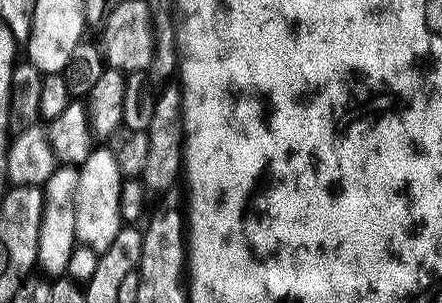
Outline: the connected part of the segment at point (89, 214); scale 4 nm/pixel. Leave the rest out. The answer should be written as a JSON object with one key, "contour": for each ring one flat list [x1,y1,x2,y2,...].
{"contour":[[95,147,78,168,78,185,74,191,76,206,76,241,99,254,112,246,116,234,124,227,120,218,120,190,124,177,116,166,116,158,109,147]]}

